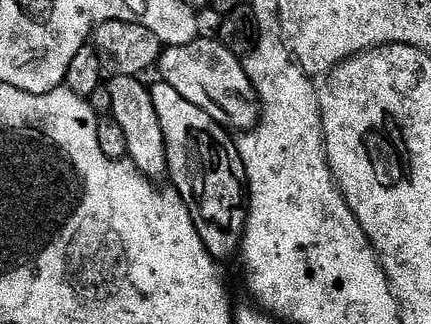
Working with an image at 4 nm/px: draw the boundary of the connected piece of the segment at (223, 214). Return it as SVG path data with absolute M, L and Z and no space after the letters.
M160 80L154 82L151 91L155 113L165 137L167 174L170 179L173 177L172 189L187 204L209 253L218 260L236 255L245 237L247 183L245 165L237 151L234 135L203 108L195 108L191 100L183 100L171 84Z

